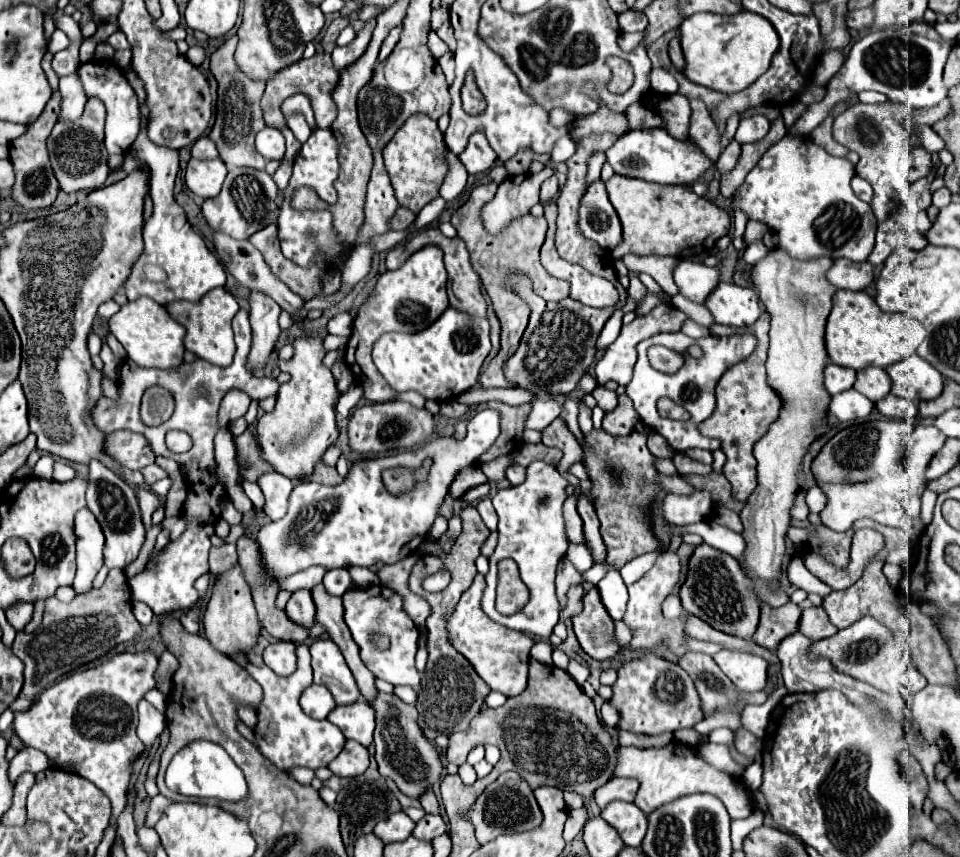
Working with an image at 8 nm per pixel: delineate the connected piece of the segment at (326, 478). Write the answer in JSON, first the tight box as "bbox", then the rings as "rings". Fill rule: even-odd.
{"bbox":[307,462,341,486],"rings":[[[319,462],[317,464],[317,468],[315,468],[315,472],[307,478],[309,482],[319,482],[319,484],[327,484],[327,486],[337,486],[339,482],[341,482],[341,476],[337,474],[337,470],[335,468],[327,468],[323,462]]]}

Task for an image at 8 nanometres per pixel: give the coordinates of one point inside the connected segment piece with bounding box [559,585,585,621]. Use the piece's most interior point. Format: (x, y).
(575, 595)

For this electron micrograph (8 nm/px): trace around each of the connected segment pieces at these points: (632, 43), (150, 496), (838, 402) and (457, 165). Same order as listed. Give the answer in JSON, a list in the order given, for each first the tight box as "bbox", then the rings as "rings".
[{"bbox":[619,32,645,50],"rings":[[[637,32],[637,34],[623,34],[623,36],[621,36],[621,40],[619,40],[619,42],[621,42],[619,46],[621,46],[623,50],[633,50],[635,46],[639,46],[639,44],[643,42],[643,38],[645,38],[645,32]]]},{"bbox":[129,484,160,528],"rings":[[[129,484],[129,486],[135,488],[137,500],[139,500],[139,508],[141,508],[141,516],[143,516],[143,524],[145,524],[145,528],[149,528],[151,526],[151,514],[155,512],[155,508],[160,502],[157,502],[155,492],[147,492],[147,490],[143,490],[143,488],[135,486],[135,484]]]},{"bbox":[829,388,873,422],"rings":[[[851,388],[847,392],[841,392],[841,394],[835,394],[831,398],[831,406],[829,406],[829,412],[841,422],[865,418],[865,416],[871,414],[871,410],[873,410],[873,402],[867,400],[855,388]]]},{"bbox":[441,152,467,202],"rings":[[[449,152],[447,158],[449,158],[449,172],[447,172],[445,182],[441,186],[441,196],[447,202],[451,202],[453,198],[457,198],[463,192],[463,188],[467,184],[467,170],[463,168],[463,164],[459,162],[459,158],[455,154]]]}]

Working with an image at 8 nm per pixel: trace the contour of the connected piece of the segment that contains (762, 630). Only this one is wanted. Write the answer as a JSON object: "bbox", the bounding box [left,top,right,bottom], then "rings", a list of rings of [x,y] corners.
{"bbox":[753,602,801,652],"rings":[[[787,602],[781,608],[761,608],[761,622],[753,636],[753,642],[775,652],[775,648],[781,644],[785,636],[791,636],[799,632],[799,616],[801,608],[793,602]]]}

